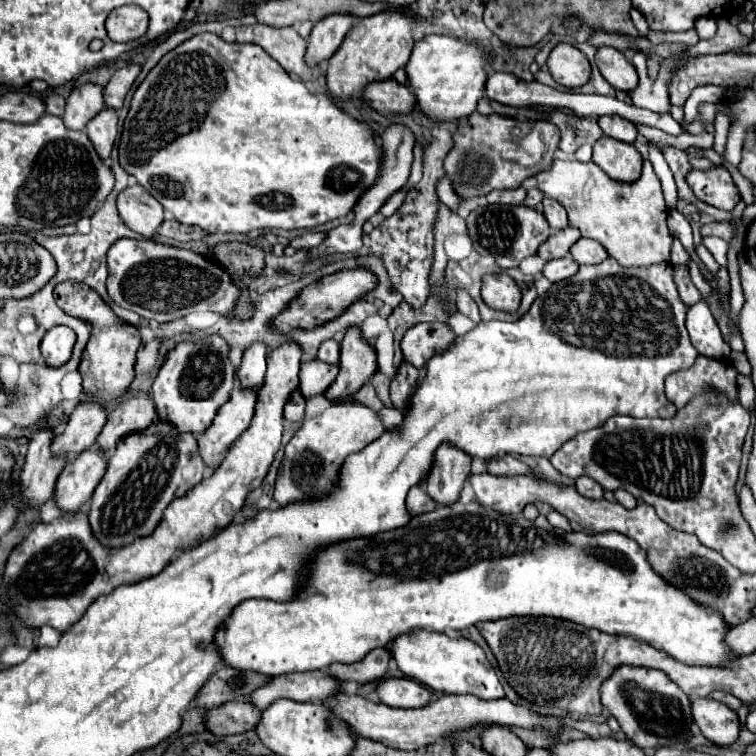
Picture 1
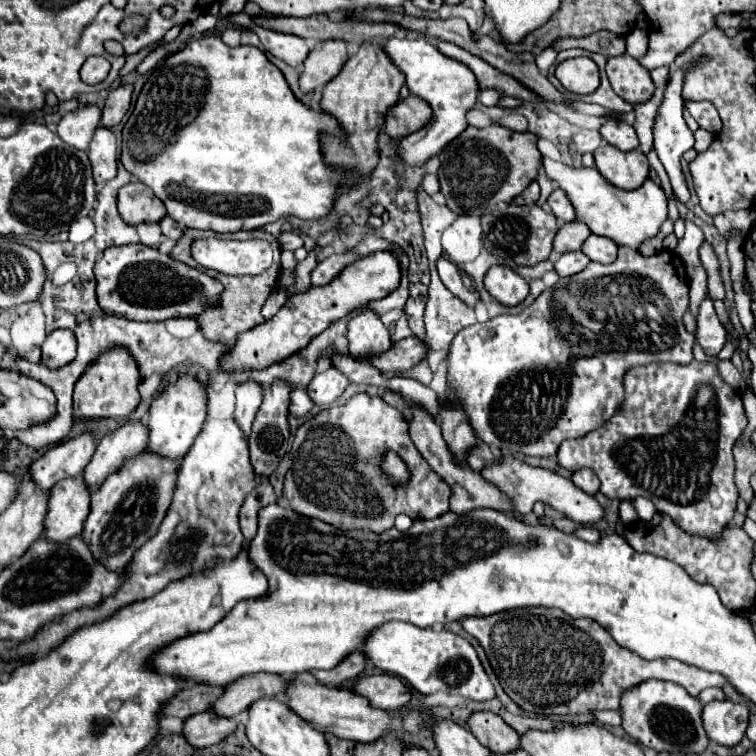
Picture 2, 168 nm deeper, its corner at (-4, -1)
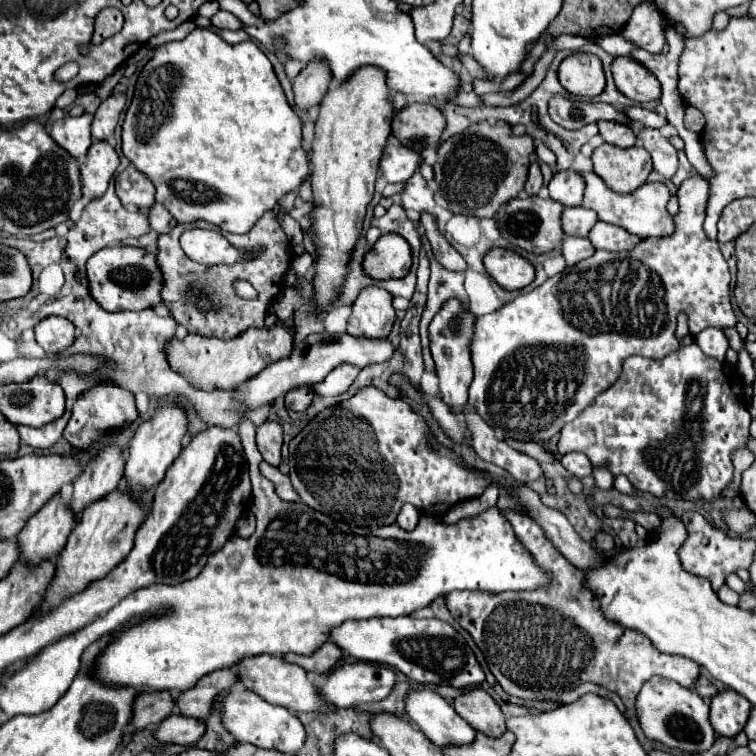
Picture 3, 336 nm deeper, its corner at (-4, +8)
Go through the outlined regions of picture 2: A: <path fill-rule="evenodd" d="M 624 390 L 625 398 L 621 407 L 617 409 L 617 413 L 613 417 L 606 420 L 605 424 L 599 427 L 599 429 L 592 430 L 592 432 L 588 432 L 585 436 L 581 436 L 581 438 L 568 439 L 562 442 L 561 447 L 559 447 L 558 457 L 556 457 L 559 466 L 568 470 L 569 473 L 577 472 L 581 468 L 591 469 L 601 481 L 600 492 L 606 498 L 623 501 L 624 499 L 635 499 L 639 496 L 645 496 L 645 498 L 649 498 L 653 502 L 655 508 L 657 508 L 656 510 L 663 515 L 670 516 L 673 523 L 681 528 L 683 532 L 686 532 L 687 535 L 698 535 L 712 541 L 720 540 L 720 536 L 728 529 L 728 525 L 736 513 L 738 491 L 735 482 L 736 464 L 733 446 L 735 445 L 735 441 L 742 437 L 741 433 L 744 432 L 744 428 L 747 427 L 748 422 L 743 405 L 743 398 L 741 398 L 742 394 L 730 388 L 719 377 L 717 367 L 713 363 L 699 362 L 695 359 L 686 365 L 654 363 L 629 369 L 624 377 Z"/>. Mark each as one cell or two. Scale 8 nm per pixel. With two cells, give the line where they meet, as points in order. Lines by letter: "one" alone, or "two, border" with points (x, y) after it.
A: one

